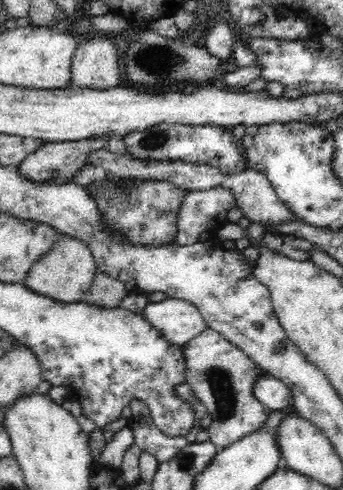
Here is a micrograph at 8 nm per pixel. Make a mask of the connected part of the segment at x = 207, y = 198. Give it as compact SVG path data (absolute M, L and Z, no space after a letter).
M213 185L212 188L200 189L181 189L182 199L180 208L177 209L177 233L176 243L178 245L189 246L200 240L202 232L222 228L229 222L228 212L235 207L235 193L227 189L224 185Z

